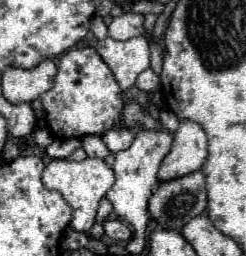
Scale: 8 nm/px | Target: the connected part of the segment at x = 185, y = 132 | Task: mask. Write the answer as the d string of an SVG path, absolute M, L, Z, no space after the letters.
M192 120L180 122L174 134L174 144L160 164L158 182L176 180L200 170L206 160L206 154L206 134L202 126Z

